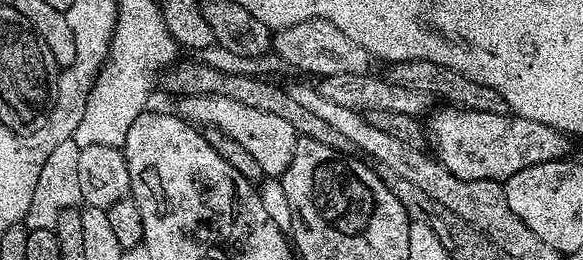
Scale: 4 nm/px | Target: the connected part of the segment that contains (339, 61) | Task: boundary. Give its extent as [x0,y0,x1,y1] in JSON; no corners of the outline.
[274,19,373,77]

